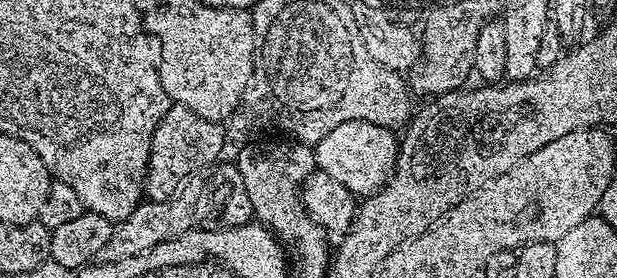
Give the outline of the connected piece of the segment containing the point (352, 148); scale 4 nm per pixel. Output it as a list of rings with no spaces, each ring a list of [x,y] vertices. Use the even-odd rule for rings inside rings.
[[[346,120],[346,124],[338,124],[334,132],[322,136],[322,140],[315,143],[316,170],[338,180],[338,184],[346,184],[351,194],[374,194],[388,183],[396,167],[398,138],[392,134],[395,133],[389,127],[375,126],[373,122]]]

